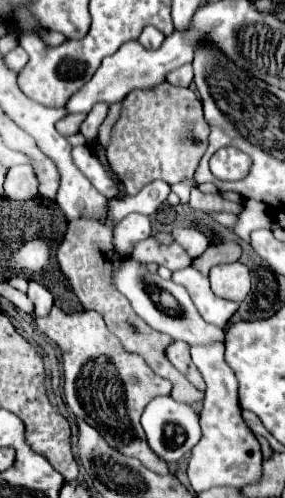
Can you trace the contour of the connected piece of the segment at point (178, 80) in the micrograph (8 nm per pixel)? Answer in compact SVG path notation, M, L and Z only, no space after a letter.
M181 65L179 69L171 71L167 75L167 81L171 85L181 85L181 87L189 87L193 83L193 67L191 65Z

